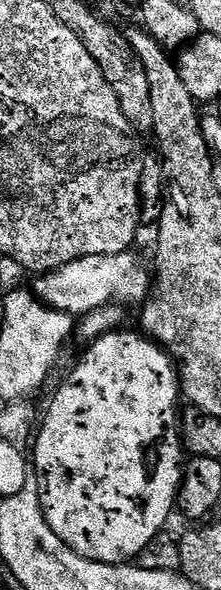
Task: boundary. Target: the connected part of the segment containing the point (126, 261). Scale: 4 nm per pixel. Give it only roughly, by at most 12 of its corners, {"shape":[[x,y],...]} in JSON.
{"shape":[[131,251],[38,276],[35,295],[82,317],[142,304],[153,271]]}

